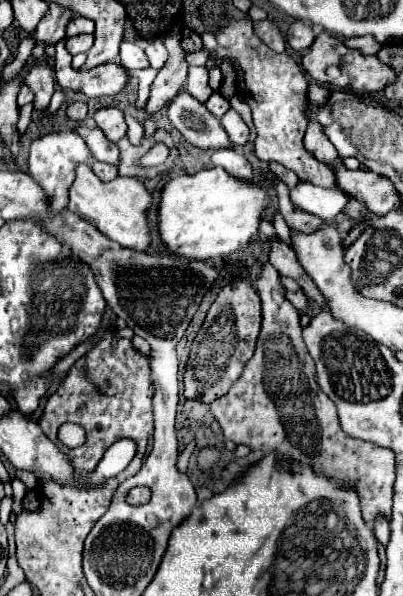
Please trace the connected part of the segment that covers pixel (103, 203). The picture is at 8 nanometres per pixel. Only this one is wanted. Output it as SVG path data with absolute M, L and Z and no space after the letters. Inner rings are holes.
M77 163L75 181L69 187L69 211L95 225L107 239L117 241L123 247L145 251L149 247L149 229L145 211L151 203L151 195L143 183L135 177L117 177L109 183L101 181L87 163Z

